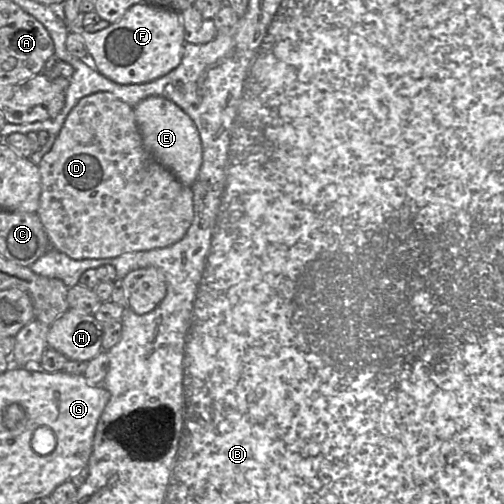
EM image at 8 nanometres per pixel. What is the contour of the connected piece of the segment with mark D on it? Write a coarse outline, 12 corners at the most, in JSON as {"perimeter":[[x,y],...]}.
{"perimeter":[[83,97],[39,164],[53,248],[115,258],[180,241],[192,188],[134,108]]}

